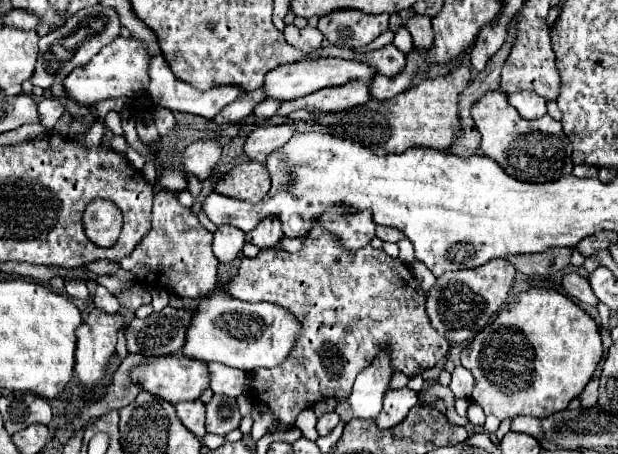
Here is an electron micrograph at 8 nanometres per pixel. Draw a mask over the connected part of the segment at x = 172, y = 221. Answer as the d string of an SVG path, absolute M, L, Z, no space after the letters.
M158 192L154 196L152 228L134 248L134 252L120 260L124 270L130 270L138 282L164 288L182 298L206 298L214 292L218 280L218 258L212 254L212 234L198 222L190 208L178 204L172 192Z

